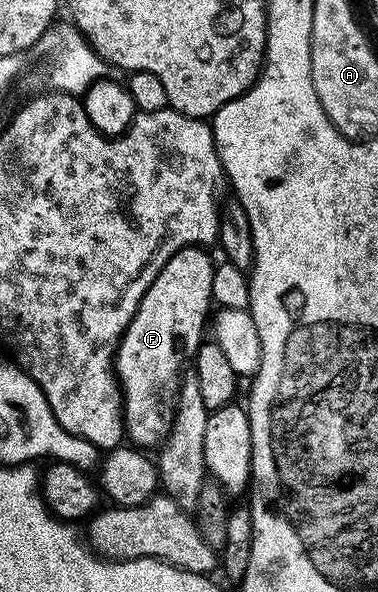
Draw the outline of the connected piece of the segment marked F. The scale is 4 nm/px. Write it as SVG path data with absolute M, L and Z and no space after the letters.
M187 246L179 250L174 256L170 256L170 260L166 260L166 264L162 268L162 272L158 272L158 276L150 284L150 288L146 288L146 292L142 296L142 300L138 304L138 308L134 312L134 316L130 320L130 324L125 328L123 336L116 343L116 356L114 359L114 377L120 387L122 395L122 417L124 420L124 432L127 441L137 448L153 448L159 447L172 431L172 422L176 418L176 400L180 397L180 384L182 375L185 373L184 365L191 363L196 357L196 349L199 348L204 334L204 321L209 321L210 312L208 314L208 306L213 305L212 285L214 284L214 272L216 266L212 258L208 255L209 251L202 246Z

